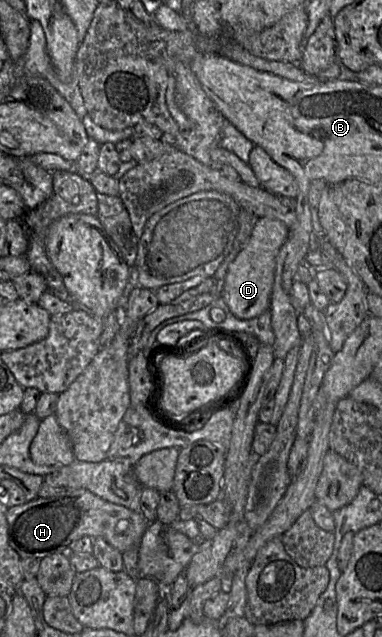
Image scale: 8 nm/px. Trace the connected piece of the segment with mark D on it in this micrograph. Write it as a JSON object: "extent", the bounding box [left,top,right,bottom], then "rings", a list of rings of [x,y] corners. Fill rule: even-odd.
{"extent":[221,218,289,319],"rings":[[[259,218],[248,242],[228,266],[221,298],[229,311],[238,319],[253,319],[269,310],[275,282],[277,256],[288,236],[289,229],[282,221]]]}

